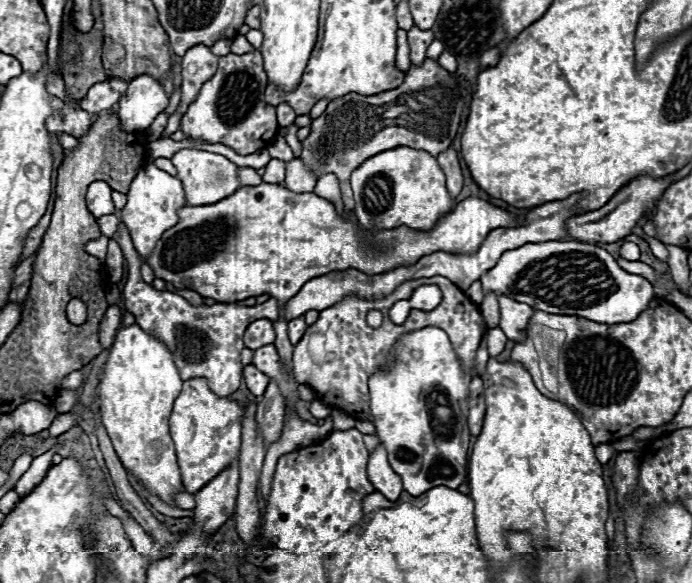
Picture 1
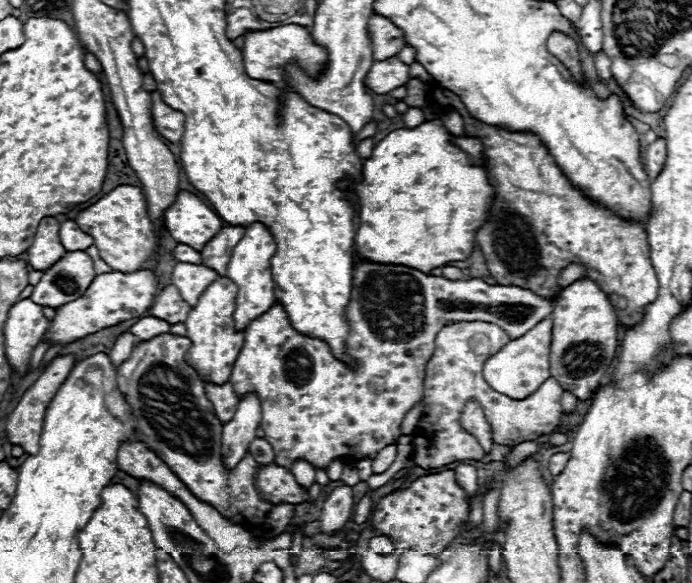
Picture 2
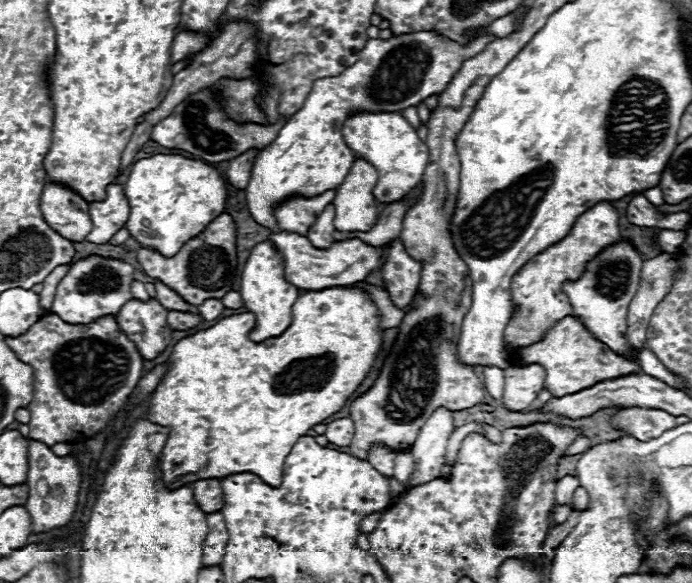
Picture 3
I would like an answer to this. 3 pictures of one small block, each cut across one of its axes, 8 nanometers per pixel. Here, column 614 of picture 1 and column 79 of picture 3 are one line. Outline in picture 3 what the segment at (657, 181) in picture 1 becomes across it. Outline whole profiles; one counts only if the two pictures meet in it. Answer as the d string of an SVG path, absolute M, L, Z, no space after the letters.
M46 182L42 190L40 210L50 228L54 228L70 242L82 242L92 228L88 202L68 186Z

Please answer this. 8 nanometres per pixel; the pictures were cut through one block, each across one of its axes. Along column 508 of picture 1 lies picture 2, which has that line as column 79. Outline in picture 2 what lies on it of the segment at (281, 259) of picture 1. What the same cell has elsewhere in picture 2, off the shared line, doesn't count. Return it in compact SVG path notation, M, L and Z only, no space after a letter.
M122 184L76 216L76 224L94 238L100 258L116 272L136 272L154 250L154 230L146 214L146 200L138 186Z

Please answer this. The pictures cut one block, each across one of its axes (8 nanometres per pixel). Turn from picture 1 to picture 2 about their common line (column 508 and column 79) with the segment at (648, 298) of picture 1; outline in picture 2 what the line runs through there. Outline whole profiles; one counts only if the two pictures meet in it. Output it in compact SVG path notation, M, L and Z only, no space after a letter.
M66 252L52 268L44 272L30 298L36 304L60 308L62 304L82 296L96 276L94 262L86 252Z

